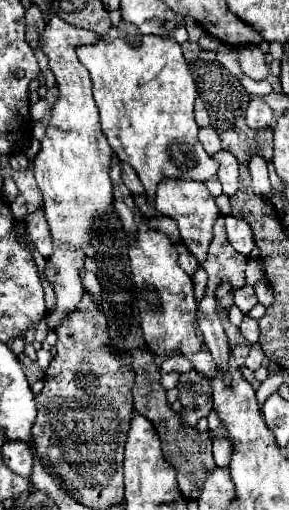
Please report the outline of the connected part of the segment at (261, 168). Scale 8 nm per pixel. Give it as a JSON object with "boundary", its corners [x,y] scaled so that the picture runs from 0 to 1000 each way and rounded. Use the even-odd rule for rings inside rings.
{"boundary":[[[869,302],[862,310],[862,322],[875,325],[869,329],[869,349],[875,349],[875,373],[889,384],[903,388],[931,388],[938,384],[938,361],[931,361],[931,341],[924,341],[924,322],[903,306],[889,302]]]}

